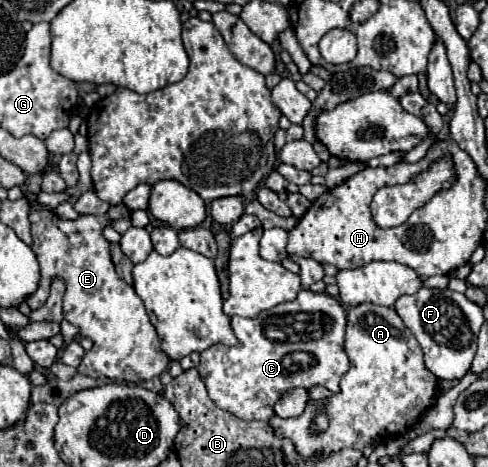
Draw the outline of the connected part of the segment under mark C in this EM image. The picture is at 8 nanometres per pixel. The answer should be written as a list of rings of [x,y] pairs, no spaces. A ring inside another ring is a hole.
[[[300,289],[294,301],[262,311],[256,319],[234,315],[232,329],[238,345],[212,345],[208,351],[202,351],[198,373],[210,399],[220,409],[244,421],[268,421],[274,415],[272,407],[280,395],[294,387],[310,389],[324,385],[330,391],[338,391],[342,375],[350,369],[350,361],[344,353],[346,311],[338,299],[326,293]],[[296,321],[304,323],[302,333],[296,333]]]

